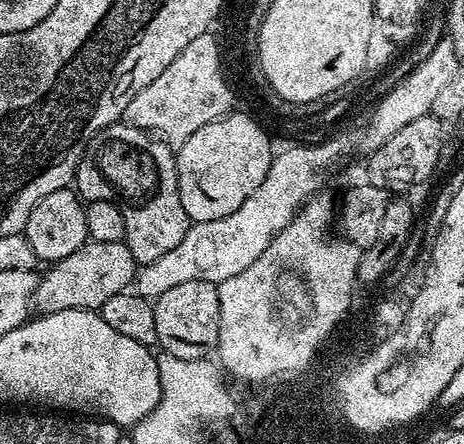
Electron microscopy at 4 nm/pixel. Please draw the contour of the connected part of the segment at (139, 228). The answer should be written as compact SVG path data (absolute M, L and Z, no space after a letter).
M118 121L89 140L87 163L97 167L99 174L106 175L110 185L117 190L116 198L121 204L125 222L123 242L131 249L131 257L137 264L144 265L159 261L159 257L163 257L163 253L171 253L171 249L175 249L175 245L179 245L179 241L183 241L183 237L189 232L191 221L183 209L183 201L179 201L177 156L170 144L148 131L140 131L137 127L131 127L124 121Z

